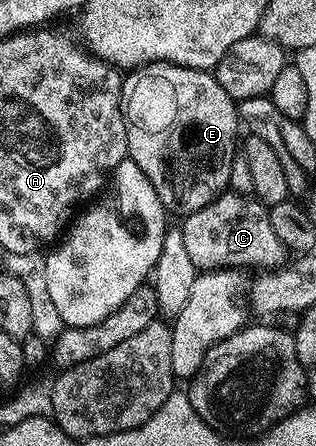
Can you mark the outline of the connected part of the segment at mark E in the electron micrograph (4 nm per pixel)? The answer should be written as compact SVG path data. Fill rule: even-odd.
M144 64L142 68L134 68L122 79L121 82L121 110L125 113L125 133L127 134L127 146L129 147L127 156L128 159L135 162L135 166L139 166L139 170L143 170L143 174L147 174L147 182L151 182L151 186L155 186L155 194L159 194L159 198L163 202L169 200L197 200L196 202L208 202L217 199L229 188L229 179L231 178L231 166L233 161L239 156L239 136L237 140L237 128L239 129L239 108L234 100L227 94L227 90L223 90L223 86L219 86L216 75L212 71L202 70L200 68L188 68L187 66L179 66L178 64Z

